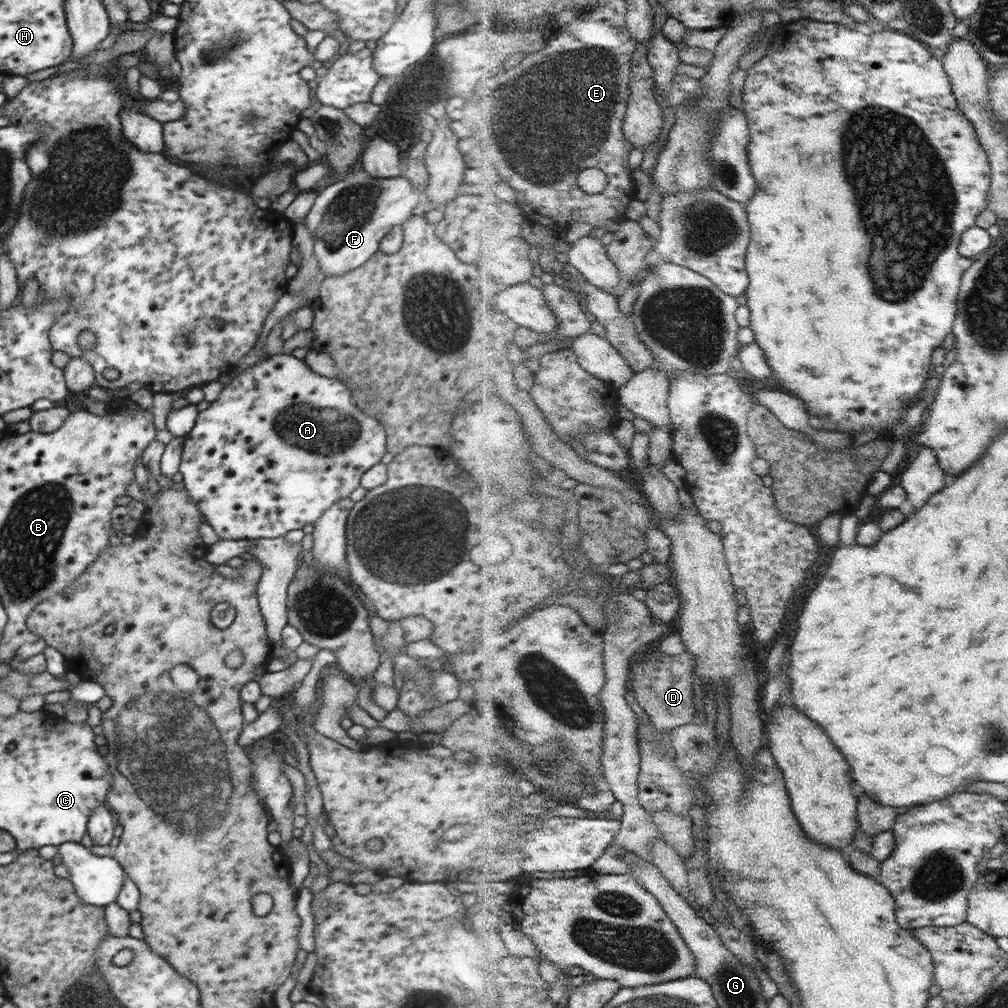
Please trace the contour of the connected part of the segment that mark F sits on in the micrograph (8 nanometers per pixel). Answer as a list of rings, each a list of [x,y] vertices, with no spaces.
[[[360,160],[356,162],[354,169],[344,179],[322,190],[316,195],[314,204],[306,214],[308,229],[314,236],[314,253],[321,272],[327,278],[342,276],[360,266],[363,266],[377,251],[384,235],[392,230],[399,230],[404,221],[412,215],[412,210],[420,202],[427,201],[427,184],[414,186],[405,175],[396,178],[372,178],[361,168]]]

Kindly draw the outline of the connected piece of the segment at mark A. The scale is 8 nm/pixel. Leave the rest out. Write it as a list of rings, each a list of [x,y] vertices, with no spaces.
[[[293,355],[268,356],[252,368],[248,368],[232,378],[220,392],[217,400],[201,406],[198,418],[192,430],[185,434],[179,471],[182,473],[182,485],[188,489],[190,497],[199,505],[206,522],[226,540],[278,538],[287,532],[302,529],[306,524],[314,524],[332,504],[340,499],[349,498],[351,492],[360,486],[362,475],[386,454],[386,431],[377,419],[368,416],[354,402],[351,390],[342,381],[327,378],[313,372],[303,360]]]

